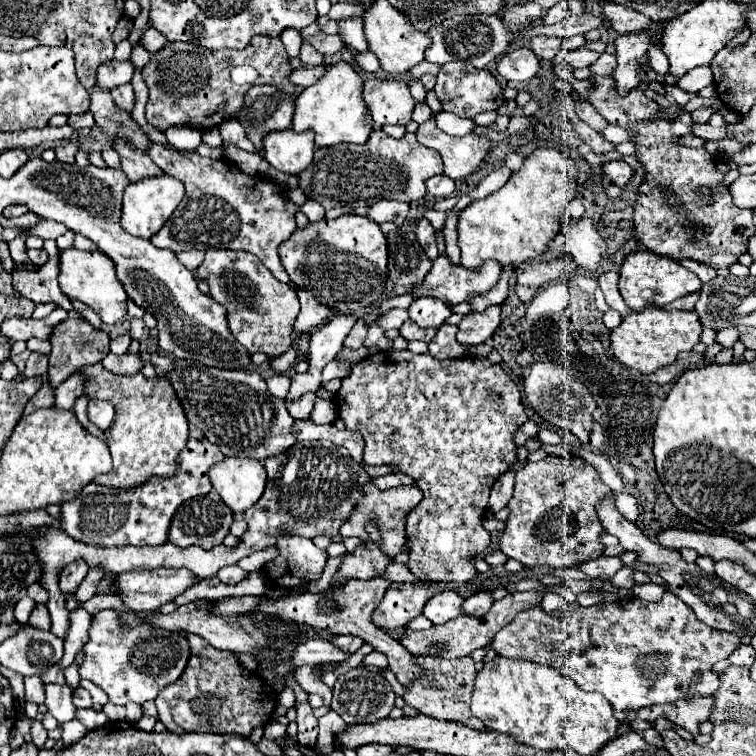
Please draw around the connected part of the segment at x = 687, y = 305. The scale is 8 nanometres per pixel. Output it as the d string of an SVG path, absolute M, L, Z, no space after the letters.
M693 292L693 294L689 294L687 298L681 296L681 298L673 300L671 304L667 304L665 310L693 310L693 306L695 306L695 302L697 302L697 296L699 296L699 292Z

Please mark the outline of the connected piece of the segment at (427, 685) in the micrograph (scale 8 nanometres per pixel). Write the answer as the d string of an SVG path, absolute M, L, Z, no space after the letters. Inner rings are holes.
M421 656L421 658L415 658L415 662L425 668L425 678L407 686L407 694L403 698L409 706L417 708L421 714L431 716L435 720L461 722L469 728L485 730L485 724L481 724L481 720L471 716L467 710L469 708L469 696L473 690L473 680L477 676L477 668L475 668L475 662L471 656L457 658L457 660L437 660L433 656Z

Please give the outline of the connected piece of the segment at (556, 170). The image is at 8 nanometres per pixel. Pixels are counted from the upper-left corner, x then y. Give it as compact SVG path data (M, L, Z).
M537 148L529 154L505 186L491 192L489 196L471 202L459 214L459 248L461 248L461 264L465 268L479 268L485 260L495 258L501 266L523 264L545 252L547 242L559 232L561 216L567 212L567 204L577 196L577 168L575 162L561 150L555 148Z

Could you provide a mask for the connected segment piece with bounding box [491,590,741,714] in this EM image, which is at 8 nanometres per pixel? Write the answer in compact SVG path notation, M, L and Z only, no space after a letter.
M665 590L663 598L657 602L647 602L639 598L623 598L615 602L603 602L597 606L579 606L577 602L565 604L565 618L559 620L551 612L545 612L541 604L519 612L505 628L501 628L493 638L493 648L499 656L523 658L539 664L557 668L563 676L569 676L581 690L601 692L613 706L615 712L639 710L649 704L677 702L685 698L691 684L715 662L727 660L741 640L737 634L709 628L705 622L697 620L693 610L673 592Z

